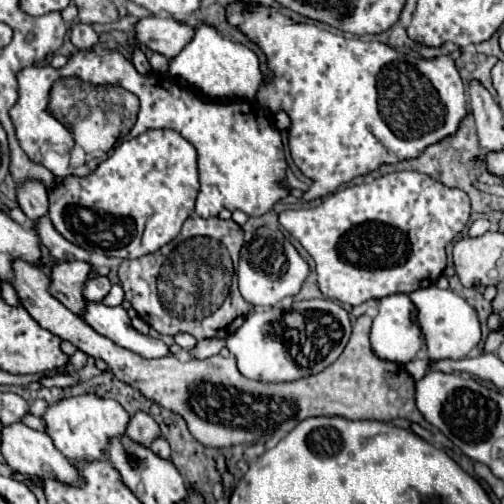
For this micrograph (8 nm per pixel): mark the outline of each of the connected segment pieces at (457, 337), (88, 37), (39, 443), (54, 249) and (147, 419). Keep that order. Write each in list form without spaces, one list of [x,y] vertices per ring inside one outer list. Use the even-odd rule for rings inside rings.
[[[428,286],[422,290],[414,290],[414,294],[408,294],[410,302],[416,306],[416,318],[420,324],[420,330],[424,334],[428,358],[416,360],[420,372],[410,372],[414,380],[424,378],[430,370],[430,362],[446,360],[446,358],[464,358],[478,342],[480,342],[480,322],[476,316],[476,310],[466,304],[464,298],[454,294],[452,290],[442,290],[438,286]]]
[[[74,22],[72,24],[72,36],[70,36],[72,44],[80,50],[94,50],[98,46],[100,34],[94,32],[94,28],[90,24],[82,24],[82,22]]]
[[[22,422],[2,428],[2,454],[6,458],[6,464],[20,474],[38,476],[38,478],[44,478],[44,480],[54,478],[54,480],[68,484],[68,486],[84,486],[86,484],[80,470],[54,446],[52,438],[46,432],[32,430]]]
[[[48,216],[40,218],[34,228],[40,234],[42,244],[50,250],[50,254],[54,258],[58,258],[58,260],[66,260],[68,258],[68,260],[82,260],[82,262],[88,262],[90,260],[90,252],[86,252],[84,248],[68,242],[62,234],[58,234]]]
[[[136,412],[132,418],[130,418],[130,424],[128,424],[128,430],[126,434],[138,442],[140,446],[150,446],[158,436],[160,436],[160,428],[158,424],[154,422],[154,418],[146,412]]]

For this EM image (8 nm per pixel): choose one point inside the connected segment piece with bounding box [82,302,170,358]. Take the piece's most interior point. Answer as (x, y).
(114, 323)

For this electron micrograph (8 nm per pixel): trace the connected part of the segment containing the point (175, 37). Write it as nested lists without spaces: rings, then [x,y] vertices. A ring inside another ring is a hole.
[[[148,16],[134,24],[134,36],[146,48],[166,58],[174,58],[192,40],[194,28],[172,18]]]

